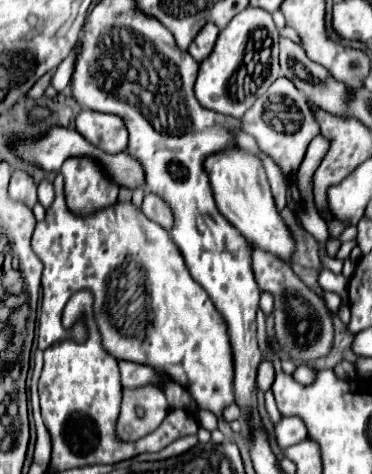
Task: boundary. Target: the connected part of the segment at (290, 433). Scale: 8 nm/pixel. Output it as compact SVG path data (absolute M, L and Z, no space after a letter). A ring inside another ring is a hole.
M282 418L280 424L276 424L274 434L276 434L276 442L278 442L280 450L294 446L308 436L304 432L304 424L300 424L300 420L296 420L296 418Z

